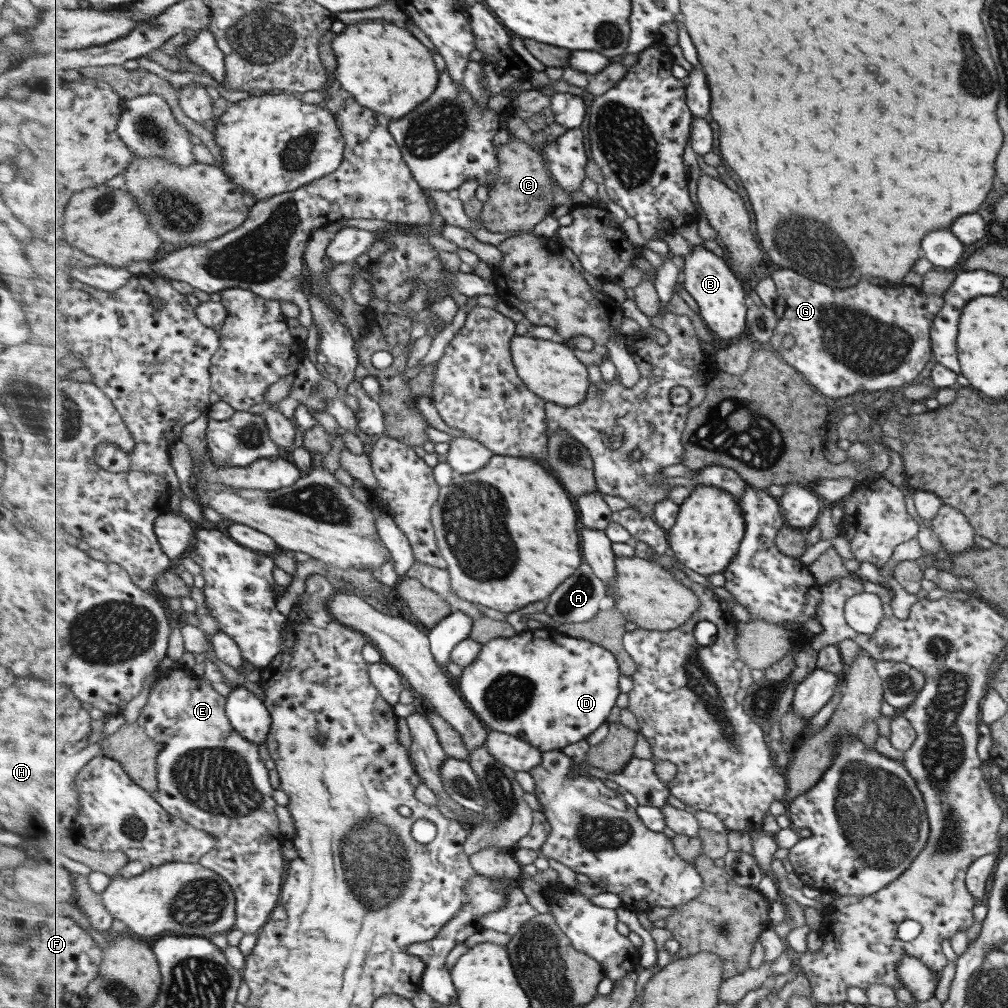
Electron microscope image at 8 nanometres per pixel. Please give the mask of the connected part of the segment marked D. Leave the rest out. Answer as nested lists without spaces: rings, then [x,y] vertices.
[[[550,627],[527,630],[512,637],[497,637],[485,643],[477,660],[463,669],[459,686],[460,692],[464,696],[468,706],[490,730],[509,733],[510,735],[519,737],[521,740],[529,741],[529,744],[540,748],[543,752],[549,752],[559,751],[565,748],[565,746],[581,742],[583,739],[587,740],[589,734],[593,734],[599,726],[603,726],[607,722],[607,718],[611,716],[613,708],[617,706],[617,698],[621,694],[619,678],[621,678],[622,674],[620,662],[615,657],[615,654],[608,648],[605,648],[604,645],[595,644],[593,641],[581,639],[580,637],[572,637],[562,633],[557,627]]]

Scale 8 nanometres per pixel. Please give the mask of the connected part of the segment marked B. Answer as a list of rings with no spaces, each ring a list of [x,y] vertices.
[[[698,243],[693,244],[693,250],[685,257],[683,273],[685,276],[683,286],[698,304],[702,320],[705,321],[706,327],[716,335],[716,339],[723,344],[728,340],[739,338],[747,330],[747,294],[743,290],[743,284],[735,276],[735,272],[729,268],[729,264],[722,257],[707,250],[704,244]]]

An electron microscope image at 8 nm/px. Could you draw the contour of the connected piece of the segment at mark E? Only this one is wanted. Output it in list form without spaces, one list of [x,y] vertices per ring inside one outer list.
[[[175,668],[161,677],[154,687],[137,722],[159,745],[157,754],[157,779],[159,790],[155,796],[165,810],[181,817],[193,827],[205,829],[217,837],[217,846],[199,858],[199,864],[213,870],[232,885],[235,894],[235,928],[243,934],[258,933],[268,922],[273,908],[277,906],[286,880],[287,862],[283,856],[283,832],[277,816],[277,802],[273,798],[273,786],[269,770],[261,761],[261,752],[256,744],[245,738],[232,725],[228,716],[227,697],[221,696],[210,686],[208,679],[200,681],[190,670]]]

